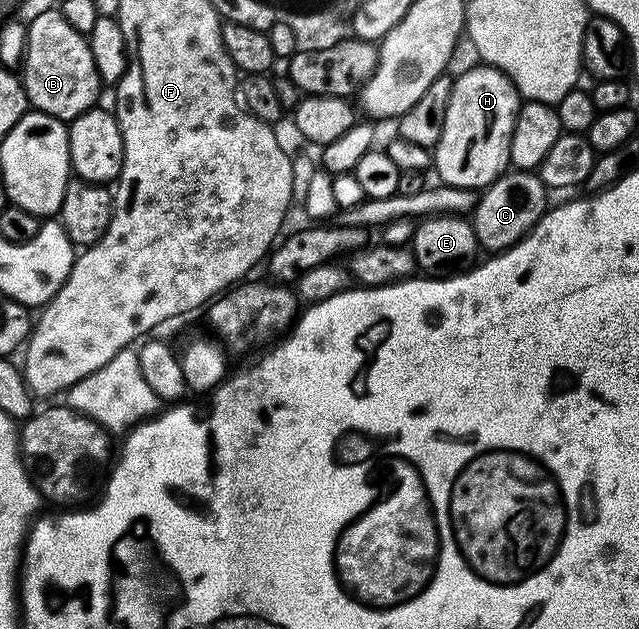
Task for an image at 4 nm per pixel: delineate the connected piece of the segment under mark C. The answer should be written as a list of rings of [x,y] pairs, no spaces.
[[[509,170],[488,185],[476,197],[476,207],[470,212],[470,221],[479,247],[485,253],[495,254],[513,248],[531,232],[550,207],[550,189],[540,181],[535,171]]]

